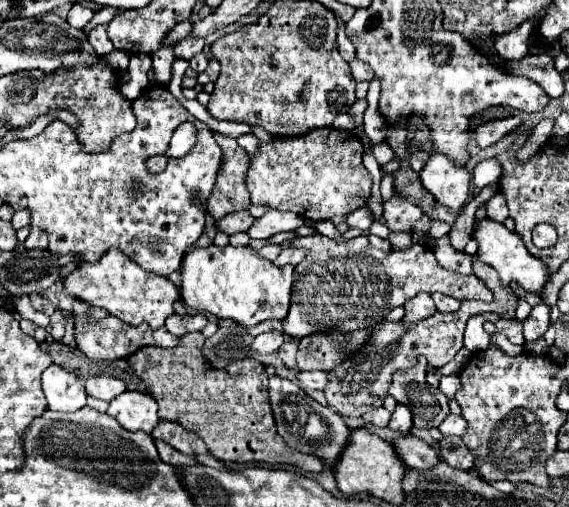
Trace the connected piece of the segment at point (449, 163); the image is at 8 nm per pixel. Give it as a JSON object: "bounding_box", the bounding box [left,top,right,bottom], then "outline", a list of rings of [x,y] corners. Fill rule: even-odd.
{"bounding_box":[419,153,471,211],"outline":[[[433,153],[419,173],[421,183],[445,207],[457,211],[469,197],[471,173],[465,165],[457,165],[449,155]]]}

